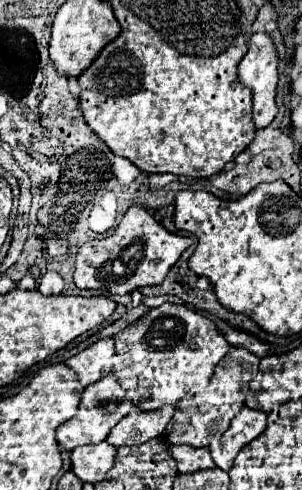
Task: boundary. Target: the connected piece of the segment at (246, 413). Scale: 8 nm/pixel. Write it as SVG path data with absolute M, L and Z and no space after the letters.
M243 407L239 411L239 415L235 415L231 419L231 425L221 435L221 439L217 439L209 445L215 465L221 467L223 471L229 471L237 453L249 441L253 441L255 437L259 437L265 431L265 421L267 421L267 413Z

